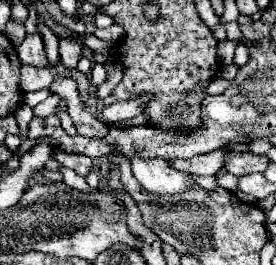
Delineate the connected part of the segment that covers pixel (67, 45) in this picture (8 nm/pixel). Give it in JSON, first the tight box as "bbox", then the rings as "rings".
{"bbox":[59,38,81,70],"rings":[[[61,38],[59,42],[59,56],[61,56],[61,64],[67,66],[69,70],[77,70],[77,62],[81,58],[81,44],[77,44],[71,38]]]}

